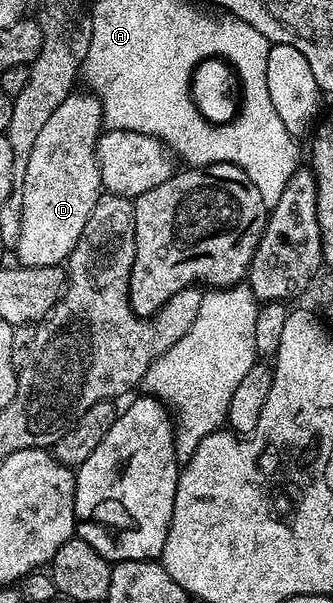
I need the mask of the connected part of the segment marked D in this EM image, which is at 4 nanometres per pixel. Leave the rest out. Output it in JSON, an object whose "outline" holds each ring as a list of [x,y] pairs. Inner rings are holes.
{"outline":[[[75,90],[60,101],[56,113],[52,113],[40,128],[32,153],[28,153],[28,169],[24,169],[24,217],[20,217],[20,237],[16,248],[17,262],[24,267],[65,264],[72,249],[76,249],[76,241],[80,241],[80,233],[84,233],[84,225],[88,225],[88,217],[92,217],[92,209],[96,209],[96,201],[104,194],[102,169],[98,166],[96,153],[98,137],[104,130],[102,106],[93,93],[81,90]]]}

